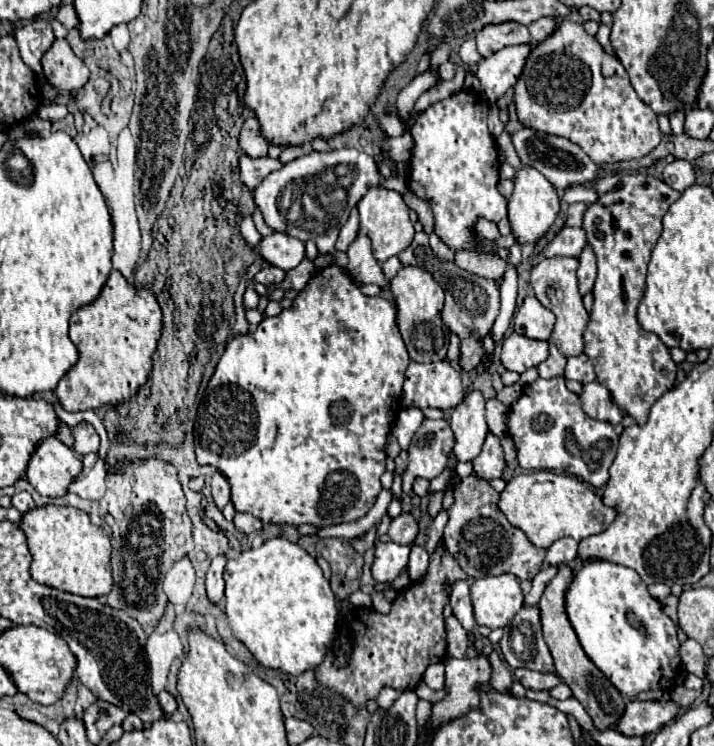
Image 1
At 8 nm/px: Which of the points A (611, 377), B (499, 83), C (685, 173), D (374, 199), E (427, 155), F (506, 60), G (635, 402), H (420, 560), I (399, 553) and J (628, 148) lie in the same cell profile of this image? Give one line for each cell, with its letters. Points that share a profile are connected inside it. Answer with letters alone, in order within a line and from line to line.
A G
B F
C
D
E
H
I
J

